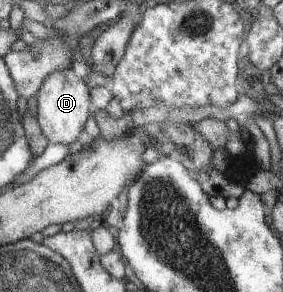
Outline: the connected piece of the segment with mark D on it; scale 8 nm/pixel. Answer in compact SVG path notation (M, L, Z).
M72 68L66 71L56 70L49 75L38 90L38 112L36 114L38 125L46 140L52 144L69 144L83 136L85 123L91 116L90 88L86 86L83 79L76 76Z

